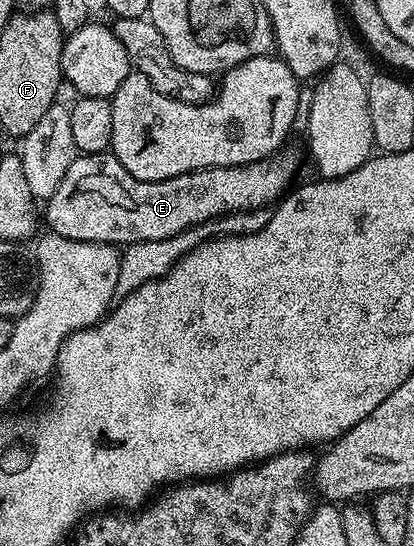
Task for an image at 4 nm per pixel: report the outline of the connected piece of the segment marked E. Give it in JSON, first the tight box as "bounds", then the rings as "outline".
{"bounds":[42,152,296,248],"outline":[[[111,152],[80,154],[74,164],[70,164],[66,176],[62,176],[58,192],[46,199],[45,206],[48,207],[45,210],[43,207],[42,218],[48,221],[47,229],[51,233],[65,237],[66,240],[115,244],[120,248],[136,241],[166,240],[186,232],[192,226],[211,222],[226,214],[268,208],[279,202],[293,185],[292,176],[296,166],[294,159],[280,157],[273,156],[267,161],[251,162],[245,166],[211,166],[174,176],[170,180],[151,182],[130,176],[130,172],[122,168],[122,164]]]}

